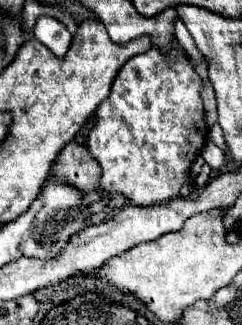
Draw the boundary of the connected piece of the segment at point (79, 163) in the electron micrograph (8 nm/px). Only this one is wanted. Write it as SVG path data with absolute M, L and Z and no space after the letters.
M81 140L69 142L59 152L59 160L53 166L51 176L55 176L61 182L69 182L69 184L77 186L83 194L95 190L103 196L103 190L99 186L101 166L91 156L91 152L85 148L85 144Z

